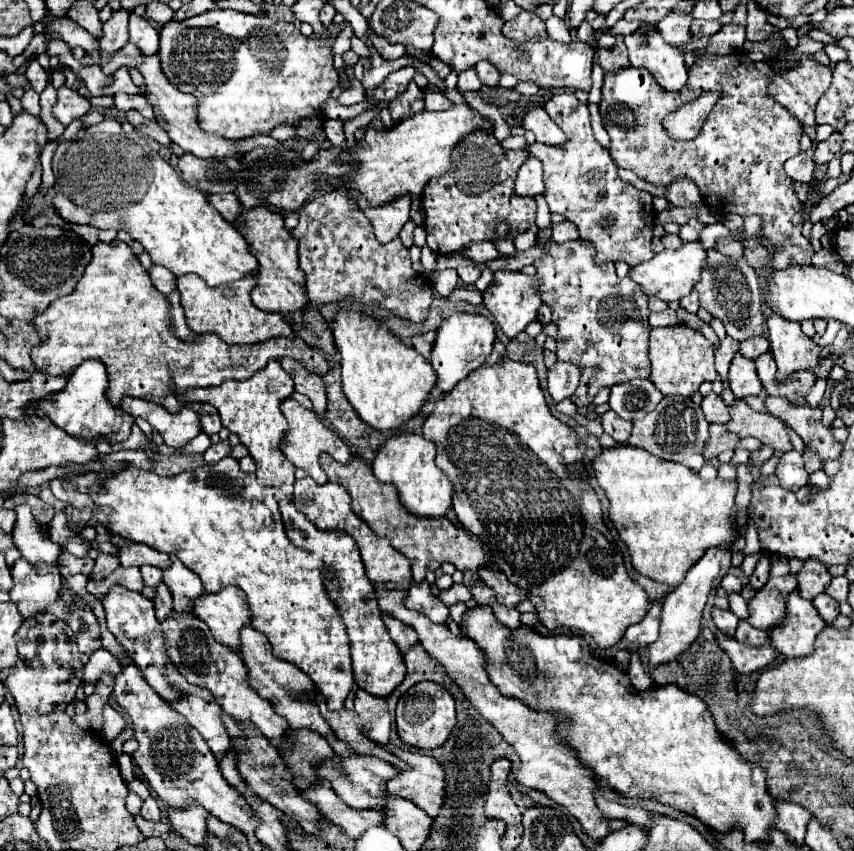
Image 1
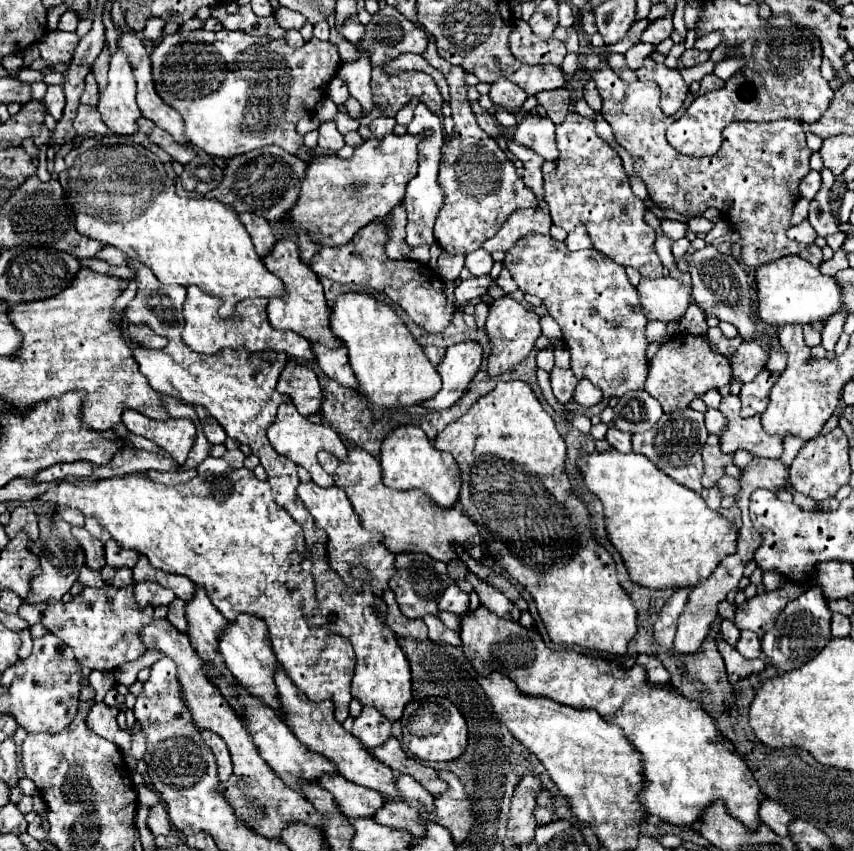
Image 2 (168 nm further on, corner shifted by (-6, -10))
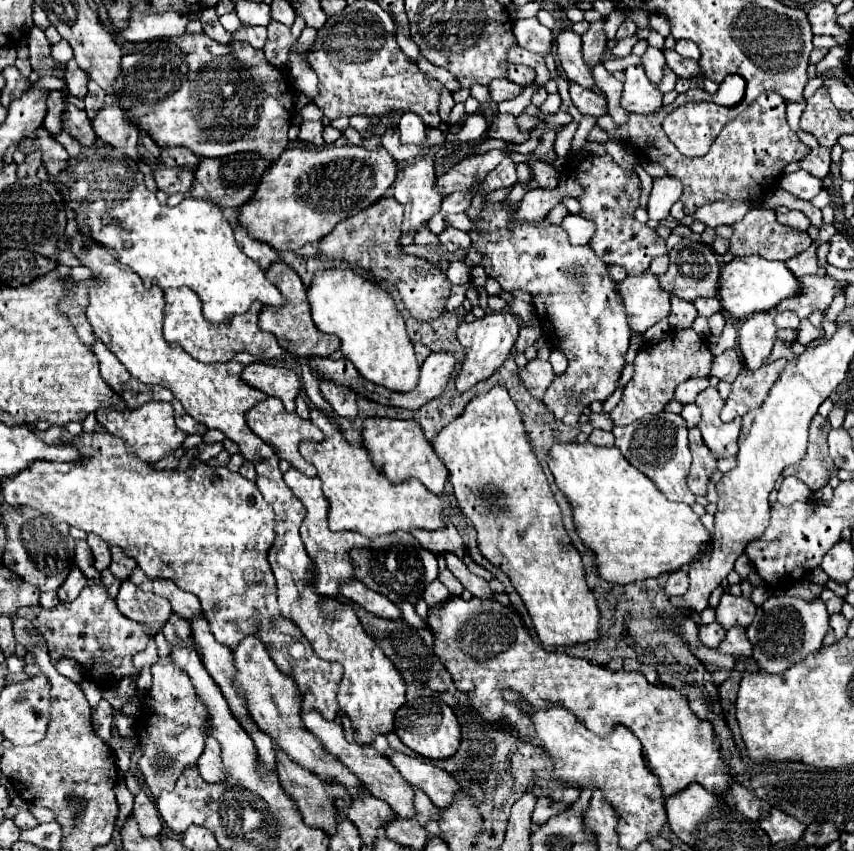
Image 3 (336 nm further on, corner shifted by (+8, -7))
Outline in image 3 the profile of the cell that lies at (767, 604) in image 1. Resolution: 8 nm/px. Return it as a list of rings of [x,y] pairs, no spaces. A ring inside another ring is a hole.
[[[723,593],[721,603],[715,609],[715,617],[723,629],[731,629],[733,625],[747,627],[753,621],[755,611],[755,605],[745,597],[733,597],[731,593]]]

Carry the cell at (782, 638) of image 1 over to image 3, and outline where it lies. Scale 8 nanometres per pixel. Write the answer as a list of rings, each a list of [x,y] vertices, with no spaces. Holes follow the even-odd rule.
[[[787,595],[767,599],[747,627],[747,637],[753,643],[753,657],[767,673],[785,673],[797,663],[803,663],[807,655],[817,653],[821,649],[821,641],[825,637],[829,613],[821,599],[805,601]]]

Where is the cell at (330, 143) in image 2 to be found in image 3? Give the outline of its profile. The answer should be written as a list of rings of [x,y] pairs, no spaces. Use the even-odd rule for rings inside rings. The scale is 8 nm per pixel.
[[[305,121],[301,123],[301,131],[299,131],[299,139],[317,147],[323,147],[325,141],[321,137],[323,133],[323,123],[321,121]]]

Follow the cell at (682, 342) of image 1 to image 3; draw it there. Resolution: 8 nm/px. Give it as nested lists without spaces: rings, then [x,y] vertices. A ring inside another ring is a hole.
[[[693,329],[671,331],[661,345],[649,345],[639,349],[633,361],[633,379],[627,383],[619,405],[609,413],[617,427],[631,425],[645,415],[657,415],[673,399],[673,391],[679,383],[691,377],[709,377],[709,365],[713,355],[707,347],[707,341],[701,339]]]

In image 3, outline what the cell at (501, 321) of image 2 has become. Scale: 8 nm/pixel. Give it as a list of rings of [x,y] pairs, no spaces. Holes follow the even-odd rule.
[[[489,313],[483,319],[477,319],[473,323],[463,321],[457,329],[457,339],[465,349],[465,359],[461,361],[461,371],[455,377],[457,393],[465,393],[475,383],[491,377],[493,371],[497,371],[503,365],[503,361],[507,359],[507,355],[511,353],[511,349],[517,341],[517,333],[519,333],[519,325],[509,313]]]

